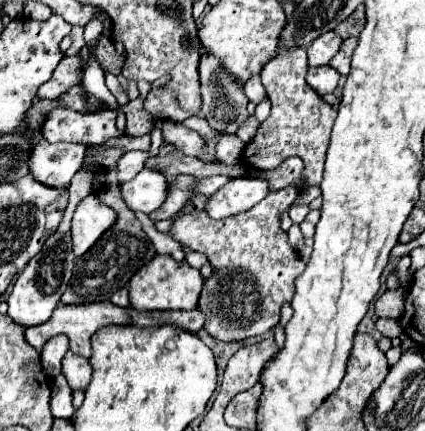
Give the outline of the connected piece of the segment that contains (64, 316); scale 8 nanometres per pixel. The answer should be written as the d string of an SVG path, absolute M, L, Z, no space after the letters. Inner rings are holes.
M103 302L103 304L81 304L81 306L75 306L75 308L67 308L63 304L59 304L51 316L51 320L47 324L41 324L39 328L29 328L25 332L25 338L27 338L27 344L31 348L35 348L37 352L43 350L43 344L57 336L57 334L67 334L69 336L69 342L71 342L71 352L79 354L79 356L85 356L85 358L91 358L91 336L103 328L103 326L109 326L109 324L119 324L119 326L125 326L129 324L131 316L125 308L119 308L111 302Z

